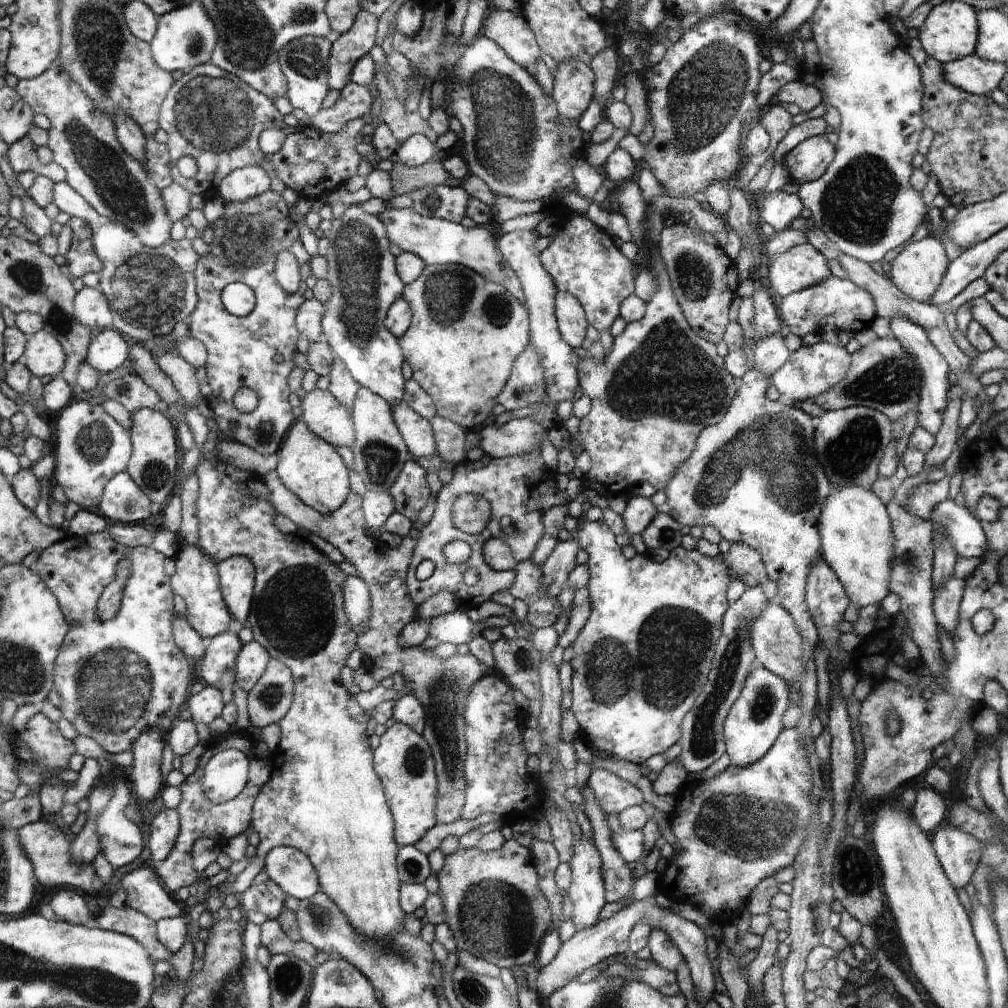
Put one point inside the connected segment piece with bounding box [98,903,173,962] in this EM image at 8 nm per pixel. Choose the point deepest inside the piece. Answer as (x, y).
(127, 920)

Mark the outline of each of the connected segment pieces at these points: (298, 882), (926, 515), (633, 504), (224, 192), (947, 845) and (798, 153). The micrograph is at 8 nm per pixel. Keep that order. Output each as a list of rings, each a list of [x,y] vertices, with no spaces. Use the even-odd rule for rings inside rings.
[[[272,848],[262,863],[266,876],[288,897],[292,896],[296,900],[310,899],[321,891],[317,868],[314,868],[313,862],[298,848]]]
[[[948,476],[938,482],[920,484],[918,488],[912,490],[905,509],[918,518],[930,520],[934,508],[949,498],[949,488]]]
[[[631,496],[627,501],[626,510],[622,514],[622,520],[628,528],[630,535],[635,537],[642,534],[644,529],[654,520],[658,513],[668,514],[668,504],[663,503],[660,506],[652,504],[650,498]]]
[[[250,164],[233,172],[221,184],[219,195],[221,195],[225,204],[230,202],[246,202],[248,198],[254,198],[264,194],[270,188],[271,178],[265,170]]]
[[[949,823],[940,826],[931,837],[946,876],[953,881],[954,888],[964,888],[978,868],[984,842],[978,842]]]
[[[821,134],[797,144],[783,156],[782,162],[789,170],[790,179],[801,185],[820,179],[828,170],[835,154],[836,146],[828,141],[826,134]]]

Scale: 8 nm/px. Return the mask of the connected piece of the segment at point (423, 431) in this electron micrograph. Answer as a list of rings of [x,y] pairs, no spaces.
[[[403,400],[392,406],[393,417],[410,454],[432,458],[437,454],[437,439],[433,427]]]

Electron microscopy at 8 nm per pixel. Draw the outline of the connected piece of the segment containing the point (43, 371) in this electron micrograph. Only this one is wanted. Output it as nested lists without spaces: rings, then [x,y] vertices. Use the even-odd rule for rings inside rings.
[[[45,328],[29,338],[24,358],[30,370],[40,378],[60,376],[68,363],[68,353],[62,346],[62,341]]]

